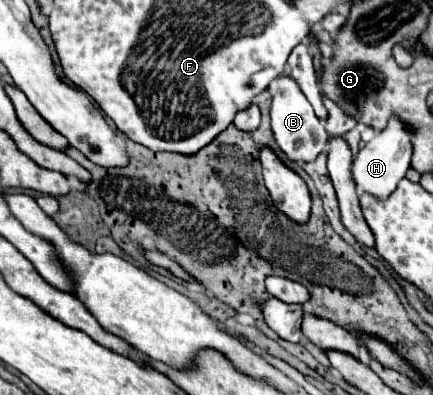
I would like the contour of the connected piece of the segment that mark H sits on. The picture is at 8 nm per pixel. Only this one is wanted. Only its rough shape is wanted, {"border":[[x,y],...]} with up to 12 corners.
{"border":[[398,119],[354,157],[358,191],[380,201],[410,169],[412,143]]}

